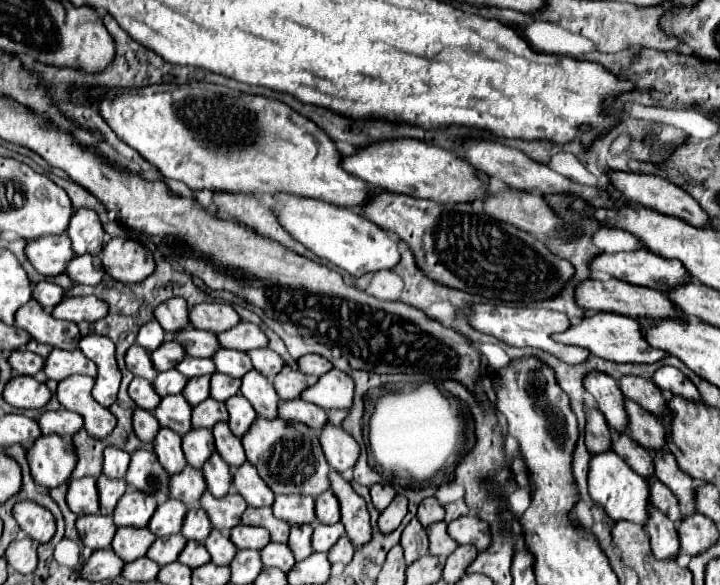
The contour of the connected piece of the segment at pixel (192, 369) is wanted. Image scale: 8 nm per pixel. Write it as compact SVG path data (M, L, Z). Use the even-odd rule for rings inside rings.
M185 356L177 366L175 366L177 372L181 372L183 376L201 376L201 374L213 374L215 372L215 366L209 358L191 358L191 356Z

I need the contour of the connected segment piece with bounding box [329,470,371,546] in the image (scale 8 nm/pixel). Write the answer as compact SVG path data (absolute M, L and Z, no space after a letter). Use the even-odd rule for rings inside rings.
M329 470L331 490L335 492L341 508L341 522L345 526L345 534L355 546L363 546L371 540L371 524L365 500L351 488L347 480L335 470Z

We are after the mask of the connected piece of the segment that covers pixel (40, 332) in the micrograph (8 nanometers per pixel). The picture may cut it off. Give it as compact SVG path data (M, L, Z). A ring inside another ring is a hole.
M33 298L17 310L15 326L29 332L37 342L43 342L43 344L49 344L55 348L63 348L63 350L75 350L77 342L81 338L75 322L55 320Z

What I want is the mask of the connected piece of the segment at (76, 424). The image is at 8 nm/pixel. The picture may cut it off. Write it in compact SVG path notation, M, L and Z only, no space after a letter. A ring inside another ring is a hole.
M69 410L57 412L43 412L37 418L37 424L43 434L59 434L59 436L73 436L83 426L83 418L75 416Z

